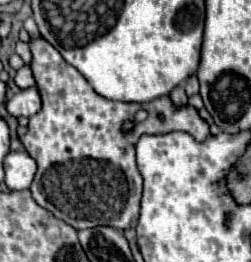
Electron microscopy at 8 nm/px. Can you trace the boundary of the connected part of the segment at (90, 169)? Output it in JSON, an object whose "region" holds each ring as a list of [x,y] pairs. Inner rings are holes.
{"region":[[[42,36],[32,38],[28,46],[32,50],[30,66],[42,96],[42,108],[30,118],[28,132],[22,136],[26,152],[38,162],[38,172],[30,186],[34,200],[76,230],[94,226],[134,228],[142,198],[142,176],[134,154],[138,138],[142,134],[182,130],[190,132],[196,140],[204,140],[210,134],[208,122],[200,118],[194,106],[172,106],[170,96],[142,104],[106,100]],[[140,108],[148,112],[148,118],[134,122],[134,114]],[[126,122],[134,122],[130,132],[122,130]]]}

